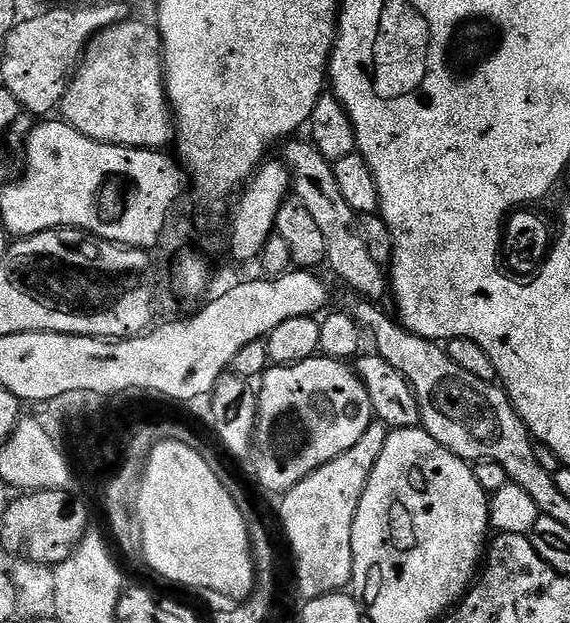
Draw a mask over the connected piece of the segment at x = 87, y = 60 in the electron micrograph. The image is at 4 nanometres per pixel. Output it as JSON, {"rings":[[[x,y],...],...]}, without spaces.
{"rings":[[[128,17],[98,35],[92,35],[75,74],[68,82],[61,104],[61,115],[66,123],[73,125],[73,129],[102,143],[112,143],[118,147],[166,148],[166,143],[168,146],[173,139],[173,112],[171,104],[167,102],[163,38],[159,35],[158,26],[154,22],[142,23],[139,19]]]}

